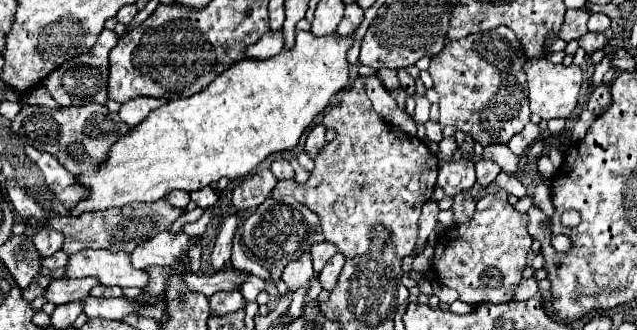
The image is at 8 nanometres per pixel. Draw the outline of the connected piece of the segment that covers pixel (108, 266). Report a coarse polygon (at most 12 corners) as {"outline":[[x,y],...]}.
{"outline":[[83,249],[65,277],[97,277],[101,285],[147,287],[127,253]]}

